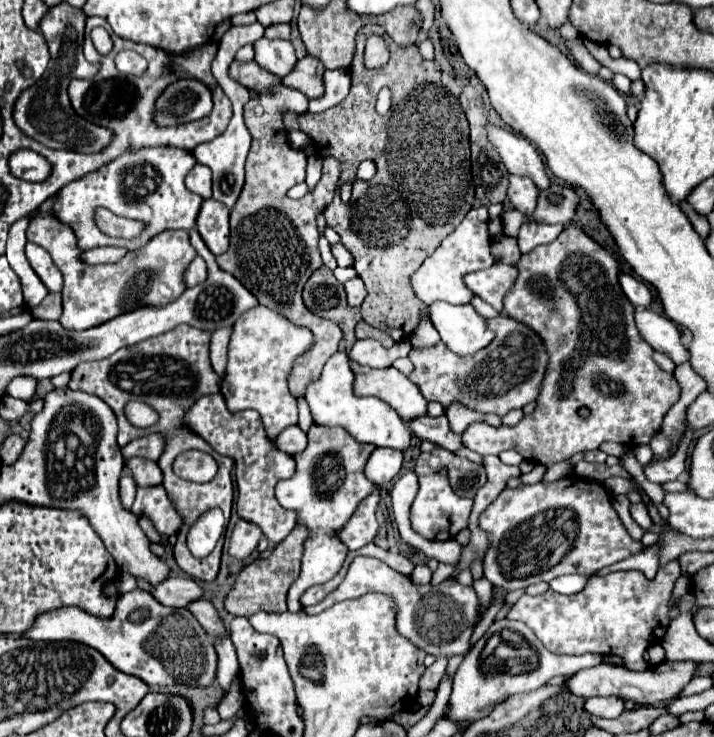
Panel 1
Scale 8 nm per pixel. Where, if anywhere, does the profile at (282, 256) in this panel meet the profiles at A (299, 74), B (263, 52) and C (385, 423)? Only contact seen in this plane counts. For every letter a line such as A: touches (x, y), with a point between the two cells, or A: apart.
A: touches (294, 88)
B: touches (266, 70)
C: touches (320, 373)

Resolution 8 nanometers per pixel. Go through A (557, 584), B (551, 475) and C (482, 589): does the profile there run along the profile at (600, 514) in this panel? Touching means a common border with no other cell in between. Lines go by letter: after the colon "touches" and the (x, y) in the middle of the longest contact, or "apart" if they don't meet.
A: touches (569, 574)
B: touches (554, 481)
C: touches (488, 580)

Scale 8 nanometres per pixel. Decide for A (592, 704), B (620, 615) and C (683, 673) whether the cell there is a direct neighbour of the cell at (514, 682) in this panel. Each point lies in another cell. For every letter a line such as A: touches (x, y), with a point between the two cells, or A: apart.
A: apart
B: touches (545, 646)
C: touches (587, 668)

